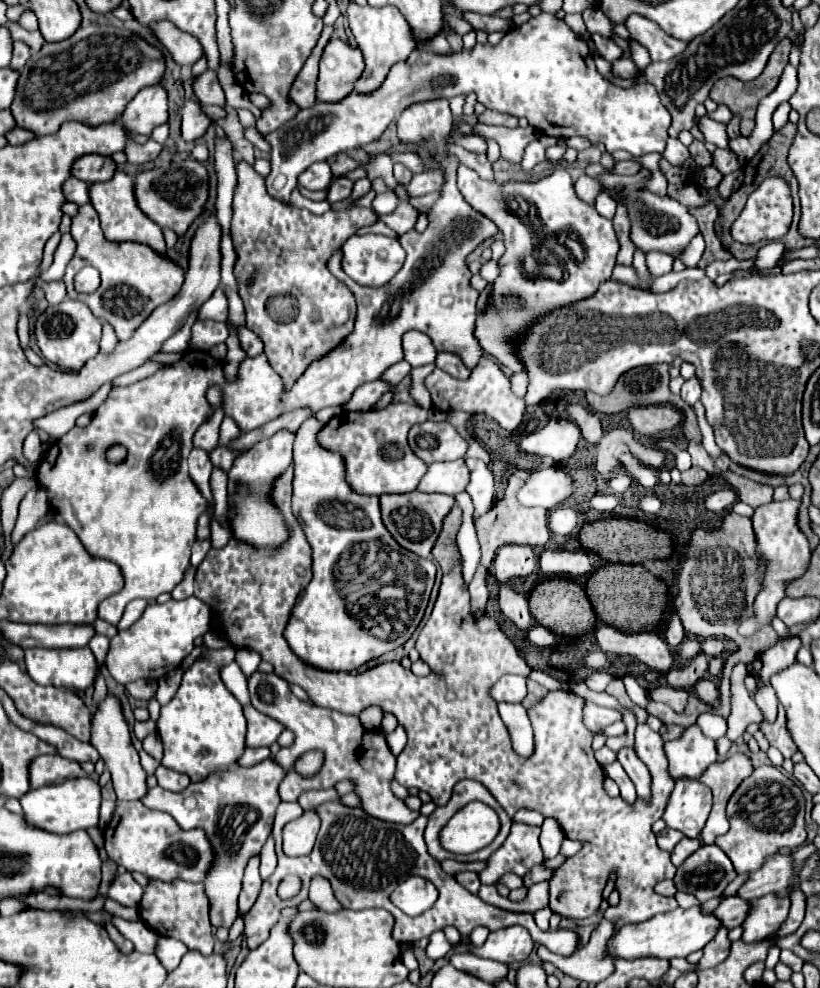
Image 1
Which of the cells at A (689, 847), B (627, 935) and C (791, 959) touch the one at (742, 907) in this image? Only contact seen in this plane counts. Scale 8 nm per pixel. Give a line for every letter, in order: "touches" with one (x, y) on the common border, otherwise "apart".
A: apart
B: touches (718, 918)
C: apart

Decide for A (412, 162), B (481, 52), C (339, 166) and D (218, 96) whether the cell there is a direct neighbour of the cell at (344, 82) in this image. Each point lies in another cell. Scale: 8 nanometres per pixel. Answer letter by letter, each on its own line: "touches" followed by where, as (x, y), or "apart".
A: apart
B: touches (334, 102)
C: apart
D: apart

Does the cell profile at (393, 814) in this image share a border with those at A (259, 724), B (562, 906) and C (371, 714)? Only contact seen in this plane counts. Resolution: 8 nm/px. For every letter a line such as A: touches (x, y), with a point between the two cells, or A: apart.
A: touches (268, 716)
B: touches (333, 709)
C: touches (365, 727)

